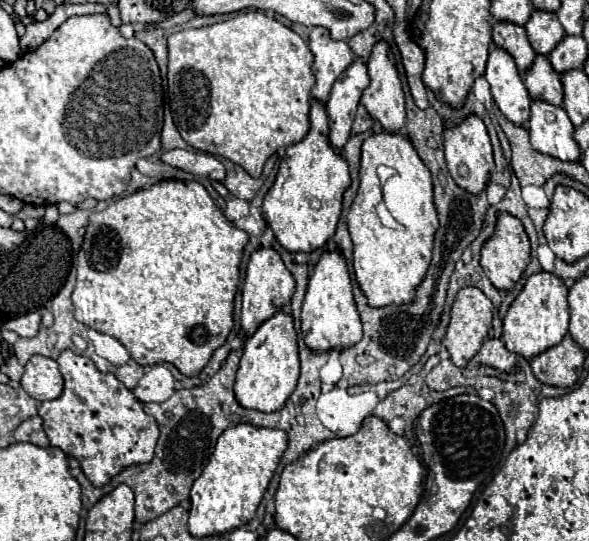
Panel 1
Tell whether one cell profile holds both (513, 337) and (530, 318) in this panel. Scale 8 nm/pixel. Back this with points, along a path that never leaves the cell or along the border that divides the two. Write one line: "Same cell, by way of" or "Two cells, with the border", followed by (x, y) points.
Same cell, by way of (527, 328)

